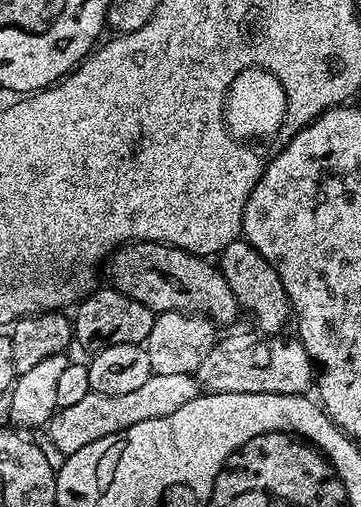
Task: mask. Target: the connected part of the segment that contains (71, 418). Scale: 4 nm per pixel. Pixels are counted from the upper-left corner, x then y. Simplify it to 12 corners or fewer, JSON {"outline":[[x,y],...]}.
{"outline":[[151,374],[128,394],[90,391],[55,411],[63,457],[164,418],[200,394],[194,374]]}

